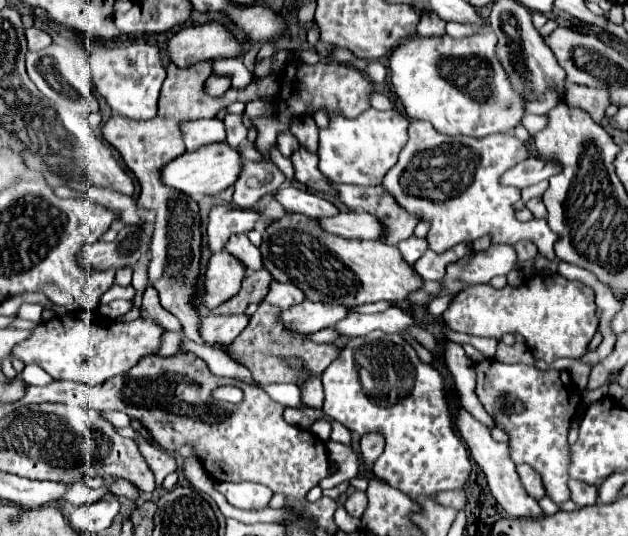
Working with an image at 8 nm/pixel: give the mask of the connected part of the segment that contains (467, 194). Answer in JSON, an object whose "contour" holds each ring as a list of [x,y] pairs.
{"contour":[[[411,121],[409,141],[405,149],[401,151],[397,165],[385,175],[383,187],[389,189],[389,193],[393,193],[393,197],[403,209],[407,209],[409,213],[415,213],[419,219],[431,221],[427,241],[429,241],[429,249],[433,249],[435,253],[443,253],[449,247],[461,243],[463,239],[475,241],[481,235],[491,235],[493,243],[509,243],[509,245],[515,245],[521,239],[529,239],[537,245],[539,253],[545,259],[555,261],[557,255],[553,247],[559,241],[557,233],[551,231],[545,219],[533,219],[529,229],[527,223],[517,221],[513,213],[513,203],[521,199],[521,189],[501,185],[499,181],[507,169],[515,167],[517,163],[529,157],[531,157],[531,151],[527,149],[527,145],[509,133],[497,133],[483,139],[465,137],[465,135],[451,137],[451,135],[435,131],[435,127],[429,125],[427,121]]]}

